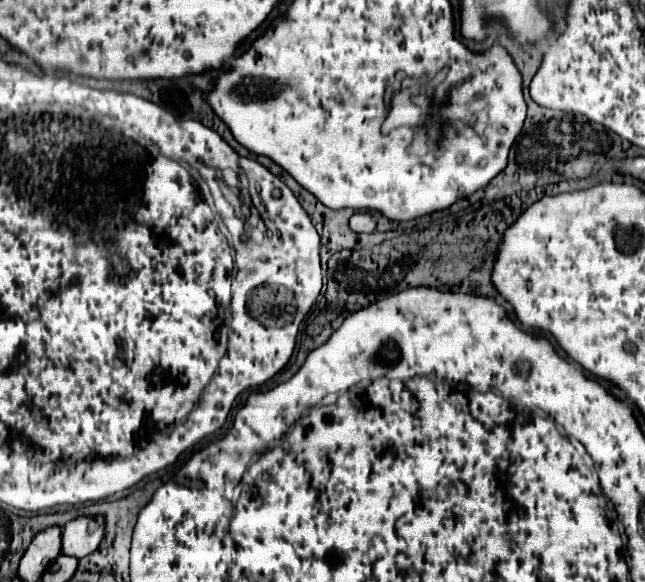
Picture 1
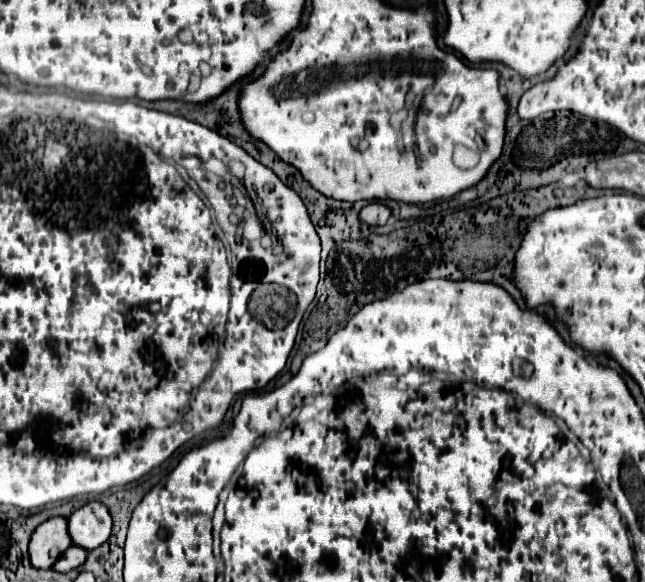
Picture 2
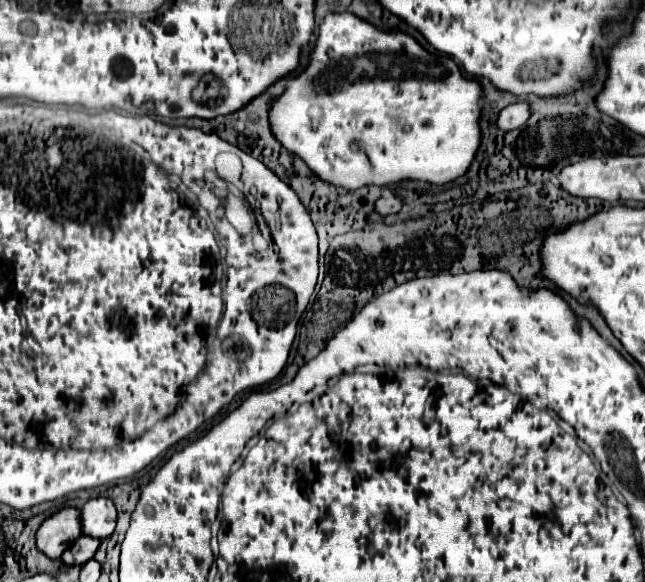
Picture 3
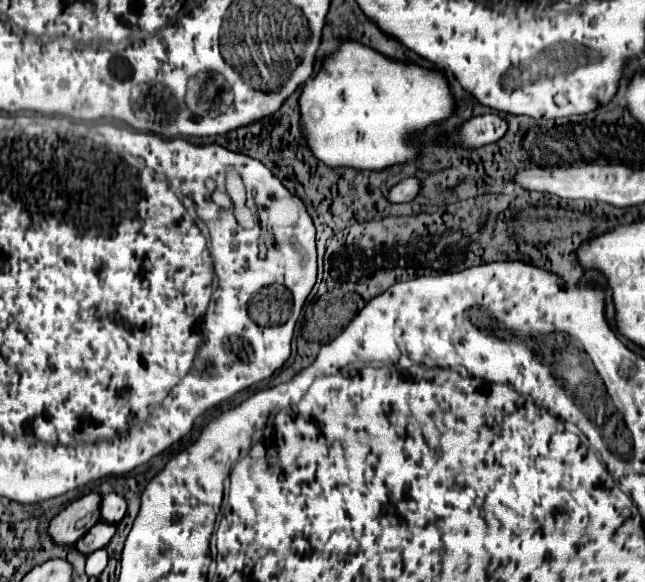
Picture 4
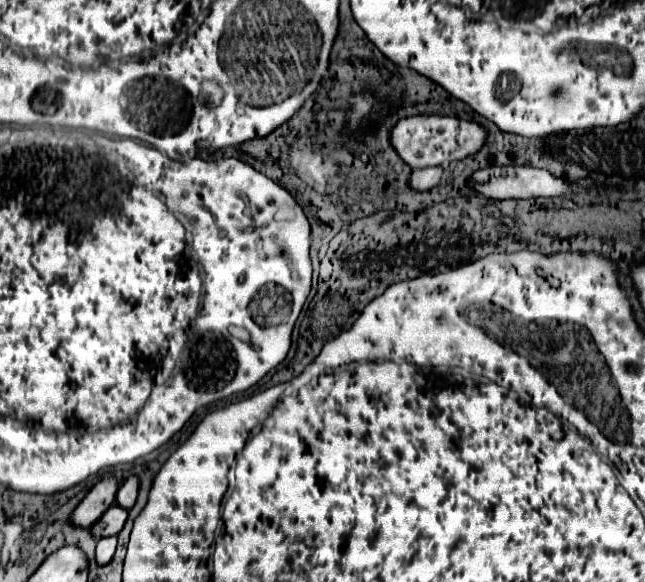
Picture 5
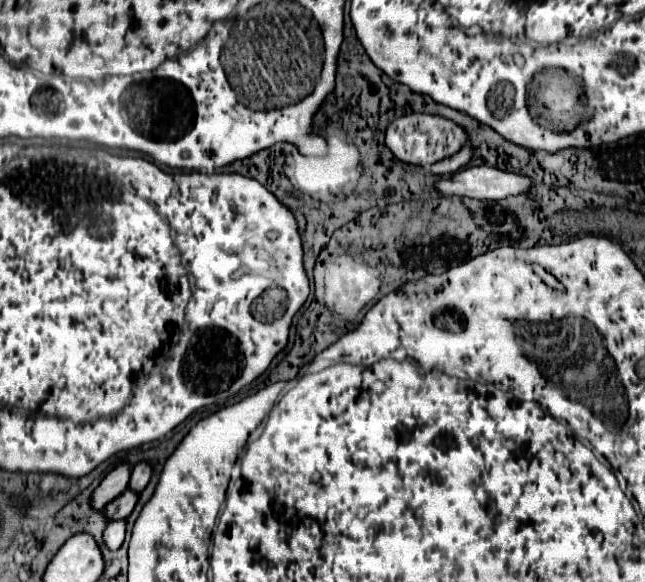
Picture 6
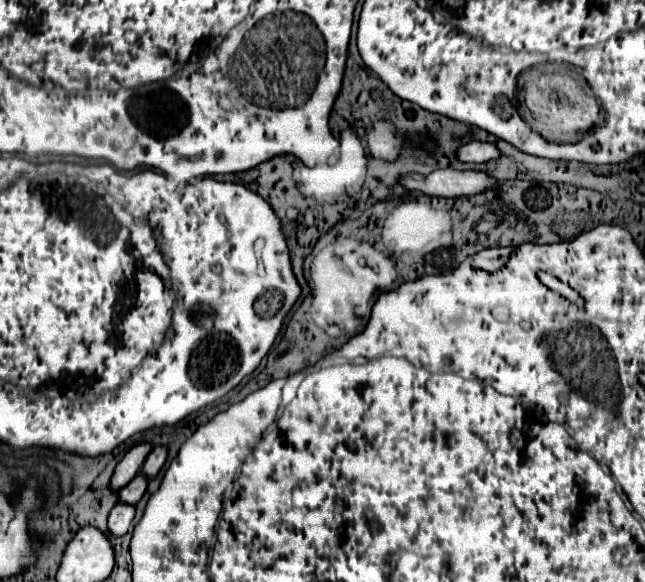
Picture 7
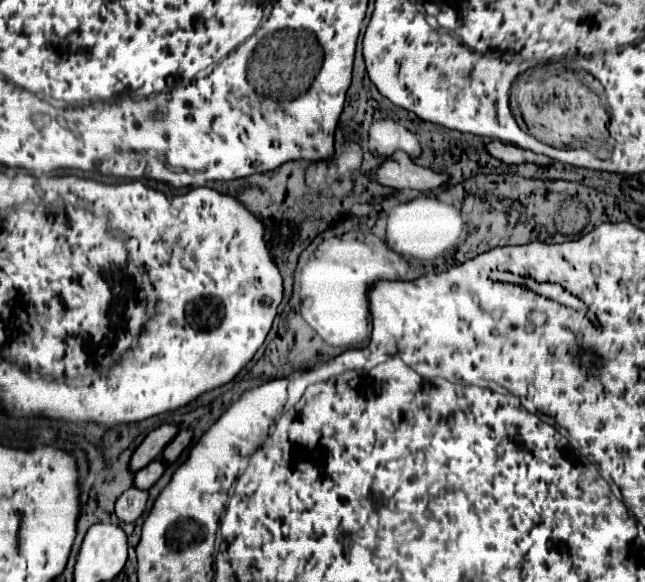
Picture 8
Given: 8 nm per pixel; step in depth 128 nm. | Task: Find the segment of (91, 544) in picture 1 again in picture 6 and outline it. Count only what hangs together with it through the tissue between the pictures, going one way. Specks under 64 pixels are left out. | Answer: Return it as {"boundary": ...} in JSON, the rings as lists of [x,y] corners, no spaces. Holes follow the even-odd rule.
{"boundary":[[[146,462],[136,464],[134,470],[132,470],[132,476],[130,476],[130,484],[128,484],[128,488],[130,488],[132,492],[140,494],[140,492],[146,488],[146,484],[150,482],[150,476],[152,476],[152,468],[150,468],[150,464],[146,464]]]}

